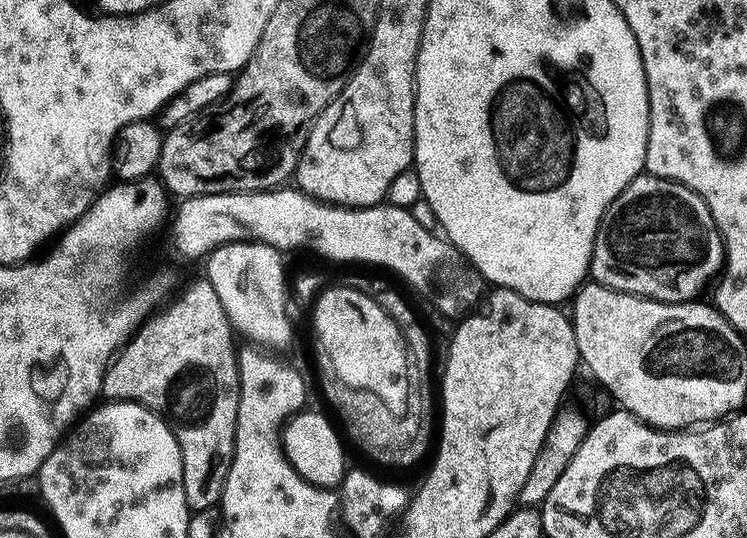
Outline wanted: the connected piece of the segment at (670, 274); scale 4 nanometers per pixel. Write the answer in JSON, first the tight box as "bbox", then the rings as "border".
{"bbox":[590,174,725,304],"border":[[[641,174],[608,207],[604,221],[600,223],[590,276],[595,283],[615,292],[627,292],[630,296],[642,296],[645,300],[656,300],[660,304],[690,304],[703,297],[700,295],[704,287],[708,283],[711,285],[725,267],[724,239],[720,227],[714,222],[710,206],[706,206],[703,198],[685,184]]]}

